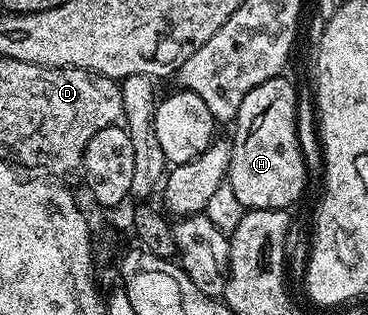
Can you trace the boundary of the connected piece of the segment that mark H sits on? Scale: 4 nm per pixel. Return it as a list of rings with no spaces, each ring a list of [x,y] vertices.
[[[273,77],[260,83],[260,87],[252,87],[252,91],[244,95],[244,103],[240,103],[238,116],[232,122],[234,141],[230,145],[228,184],[236,199],[240,199],[243,210],[289,210],[306,189],[306,157],[302,154],[302,141],[298,138],[298,93],[288,77]]]

